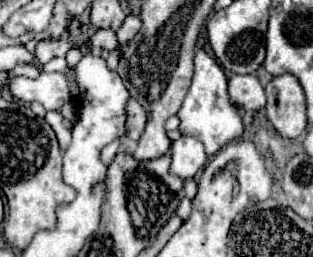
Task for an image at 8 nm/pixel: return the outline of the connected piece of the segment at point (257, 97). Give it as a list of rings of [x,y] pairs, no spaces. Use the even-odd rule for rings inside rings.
[[[252,74],[232,76],[228,80],[228,92],[232,102],[236,102],[244,110],[260,110],[266,104],[264,88],[260,80]]]

